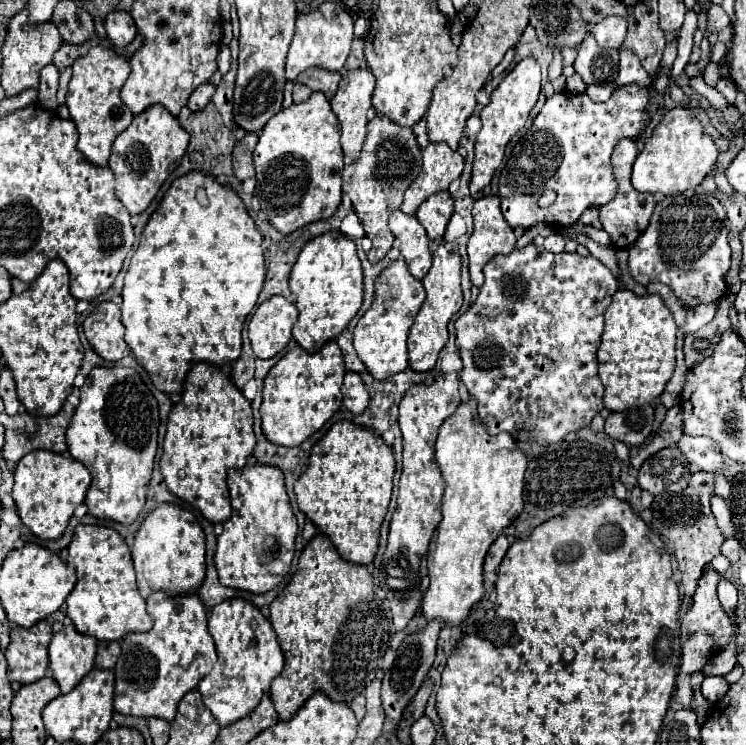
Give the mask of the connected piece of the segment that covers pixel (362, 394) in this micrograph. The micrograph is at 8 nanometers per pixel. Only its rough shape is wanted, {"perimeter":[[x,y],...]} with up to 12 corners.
{"perimeter":[[354,371],[344,377],[342,395],[354,415],[368,407],[368,391]]}

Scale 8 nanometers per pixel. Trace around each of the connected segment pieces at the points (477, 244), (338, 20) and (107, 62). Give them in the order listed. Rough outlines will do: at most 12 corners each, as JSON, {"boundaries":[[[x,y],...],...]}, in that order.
{"boundaries":[[[500,197],[474,203],[468,239],[472,285],[484,285],[484,265],[508,255],[516,237],[504,223]],[[338,3],[298,13],[286,79],[340,71],[354,19]],[[94,45],[72,65],[78,151],[106,165],[130,121],[128,59]]]}

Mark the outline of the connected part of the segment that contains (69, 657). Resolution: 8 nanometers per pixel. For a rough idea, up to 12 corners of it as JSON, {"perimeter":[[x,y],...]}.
{"perimeter":[[66,617],[50,641],[62,693],[94,667],[98,641]]}

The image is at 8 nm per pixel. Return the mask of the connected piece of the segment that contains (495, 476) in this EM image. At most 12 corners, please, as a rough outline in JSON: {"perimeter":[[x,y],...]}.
{"perimeter":[[476,403],[440,427],[442,519],[426,623],[484,597],[490,545],[522,513],[526,457]]}

